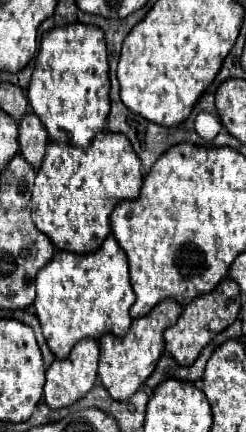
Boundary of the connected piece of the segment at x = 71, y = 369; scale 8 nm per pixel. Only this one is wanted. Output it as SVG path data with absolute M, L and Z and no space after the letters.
M80 340L66 360L54 360L46 370L44 400L52 408L64 408L80 400L96 382L98 342Z

